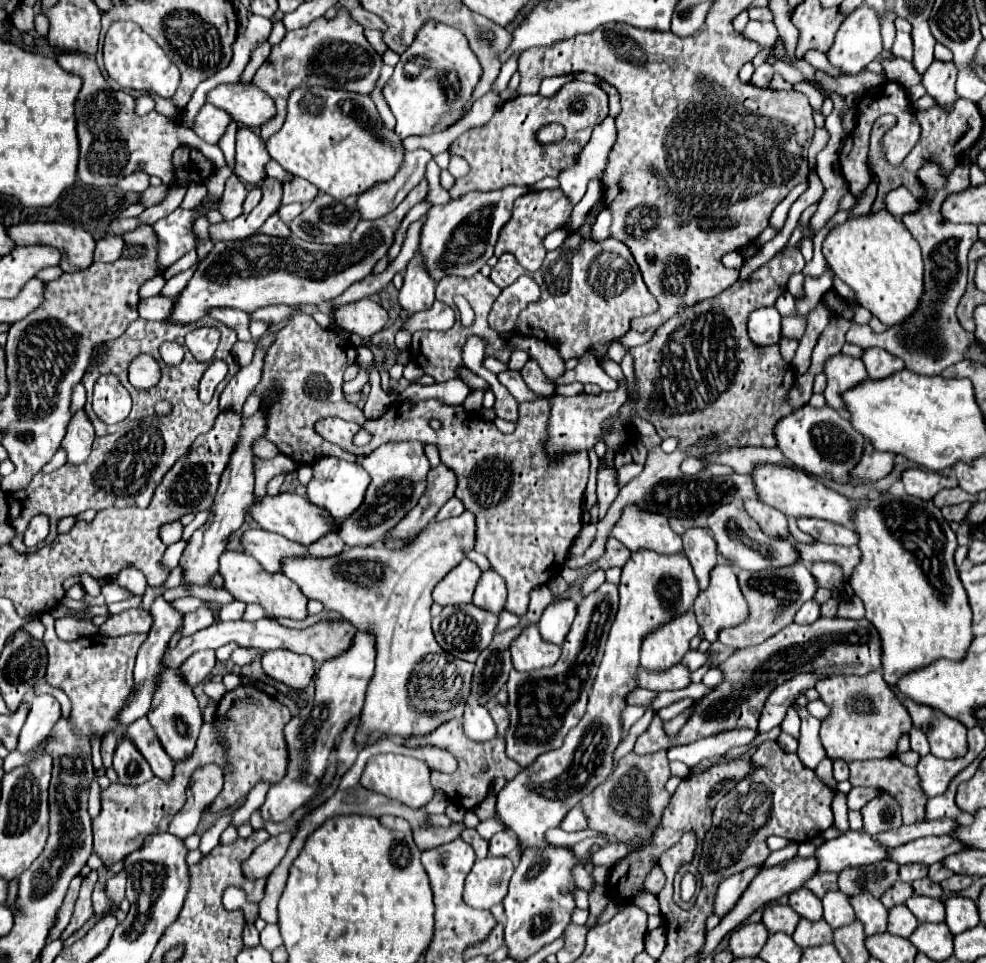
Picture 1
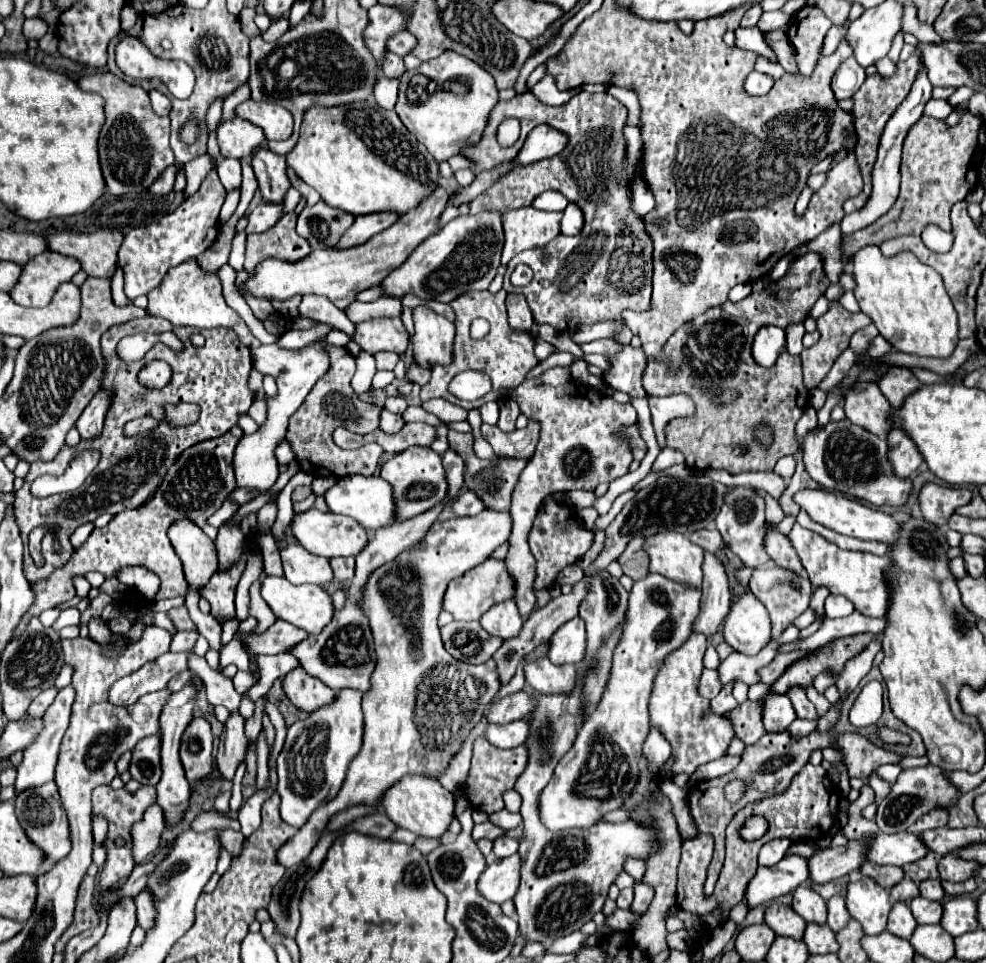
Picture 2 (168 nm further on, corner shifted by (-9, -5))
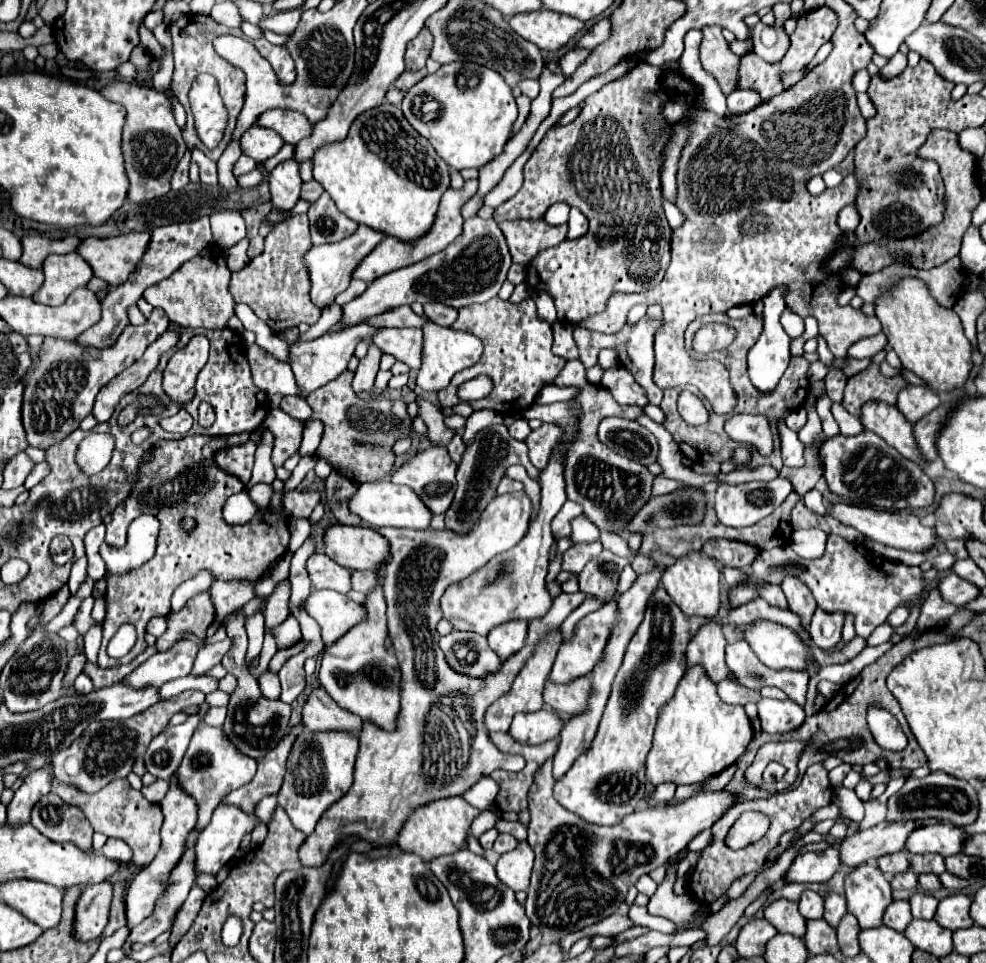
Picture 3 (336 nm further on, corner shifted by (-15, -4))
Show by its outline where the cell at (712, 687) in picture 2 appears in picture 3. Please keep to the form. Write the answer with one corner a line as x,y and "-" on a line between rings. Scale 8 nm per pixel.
724,680
718,684
718,694
722,698
722,702
726,704
732,704
732,706
744,706
748,702
752,704
758,704
760,702
760,692
758,690
748,690
732,680

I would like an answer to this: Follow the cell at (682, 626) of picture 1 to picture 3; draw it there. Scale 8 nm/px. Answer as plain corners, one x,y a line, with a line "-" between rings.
692,668
692,672
684,674
684,678
678,684
676,694
672,700
664,706
664,712
660,712
660,720
656,724
654,732
654,746
646,756
646,780
656,786
662,782
672,782
672,784
696,784
704,782
710,776
720,774
724,768
732,766
746,750
748,742
752,740
754,730
752,724
740,706
728,706
720,700
716,694
716,686
700,672
700,668

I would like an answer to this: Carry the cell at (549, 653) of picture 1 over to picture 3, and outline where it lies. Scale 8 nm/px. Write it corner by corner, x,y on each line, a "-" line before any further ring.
584,676
574,680
572,684
564,684
556,688
554,684
544,686
544,702
552,706
562,716
578,716
588,708
588,698
592,694
592,678

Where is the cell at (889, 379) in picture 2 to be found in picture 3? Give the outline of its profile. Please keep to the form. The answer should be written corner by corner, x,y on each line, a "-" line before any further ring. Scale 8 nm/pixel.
906,386
898,396
898,410
908,422
916,424
922,416
940,406
940,398
926,386

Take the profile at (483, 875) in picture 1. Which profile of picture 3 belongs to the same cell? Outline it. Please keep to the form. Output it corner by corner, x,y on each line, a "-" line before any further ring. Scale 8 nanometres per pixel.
524,840
508,854
502,854
496,864
498,878
508,884
512,890
526,890
530,884
530,872
534,864
534,852
530,844

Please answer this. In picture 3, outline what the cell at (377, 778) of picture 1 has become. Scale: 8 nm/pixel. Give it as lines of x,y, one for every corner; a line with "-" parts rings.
454,796
454,798
448,798
448,800
434,800
432,804
426,804
424,808
416,808
416,812
408,818
408,822
404,824
404,828
400,832
398,846
400,846
402,852
420,856
426,864
434,858
454,854
454,852
458,852
460,848
466,846
470,824
480,812
482,810
470,806
460,796

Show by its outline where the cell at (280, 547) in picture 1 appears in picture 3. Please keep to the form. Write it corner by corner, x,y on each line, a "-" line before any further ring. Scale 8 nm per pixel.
316,552
308,560
308,574
312,580
312,586
322,590
336,590
340,594
348,594
352,590
350,586
350,572
336,564
332,558
328,558
324,552

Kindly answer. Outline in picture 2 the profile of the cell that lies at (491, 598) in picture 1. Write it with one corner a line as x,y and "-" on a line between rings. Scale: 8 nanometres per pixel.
506,599
506,601
500,601
494,607
490,607
482,615
480,625
490,635
496,635
496,637
502,637
502,639
510,639
510,637
516,637
520,633
522,619
518,615
518,609
516,609
514,601

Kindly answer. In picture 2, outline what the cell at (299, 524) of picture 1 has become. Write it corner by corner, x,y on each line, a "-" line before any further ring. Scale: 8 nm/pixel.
314,507
308,511
302,511
302,513
294,513
292,523
290,523
290,531
292,531
292,537
304,549
308,549
314,555
322,555
326,559
332,559
338,555
342,555
342,557
358,555
366,547
366,541
368,541
368,533
366,533
366,529
362,529
362,525
358,525
358,521
344,517
344,515
330,513
330,511
324,513

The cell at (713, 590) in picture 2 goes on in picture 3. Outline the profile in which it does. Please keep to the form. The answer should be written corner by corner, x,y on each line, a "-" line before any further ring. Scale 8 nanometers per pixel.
706,624
700,628
698,636
688,644
686,652
686,670
694,666
702,666
708,678
718,684
728,678
728,666
724,662
724,648
726,638
722,634
722,628
718,624

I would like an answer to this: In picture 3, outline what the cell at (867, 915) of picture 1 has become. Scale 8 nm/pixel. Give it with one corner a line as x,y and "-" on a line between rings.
868,864
858,866
854,872
850,872
844,880
844,896
848,912
858,918
860,928
876,928
882,924
882,916
886,906
892,902
892,888
884,874
878,868
872,868

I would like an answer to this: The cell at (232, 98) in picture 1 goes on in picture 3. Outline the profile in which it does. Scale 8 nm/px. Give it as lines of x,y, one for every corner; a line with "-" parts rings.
268,110
258,118
256,124
276,130
286,144
296,144
312,134
312,124
308,124
308,118
304,114
288,110

